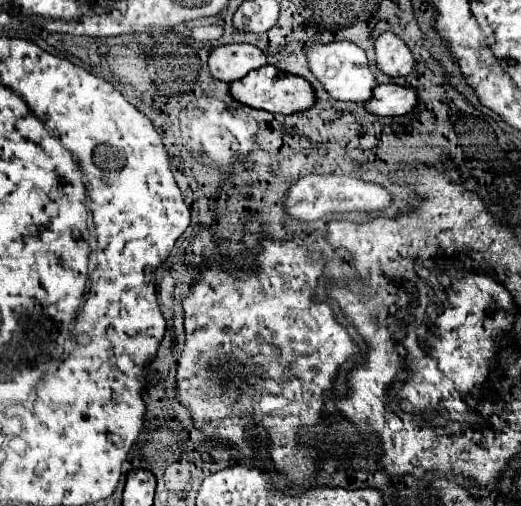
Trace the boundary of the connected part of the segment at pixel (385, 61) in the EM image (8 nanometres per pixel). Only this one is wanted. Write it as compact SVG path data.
M387 31L375 41L375 65L389 77L403 77L413 69L413 55L395 33Z

